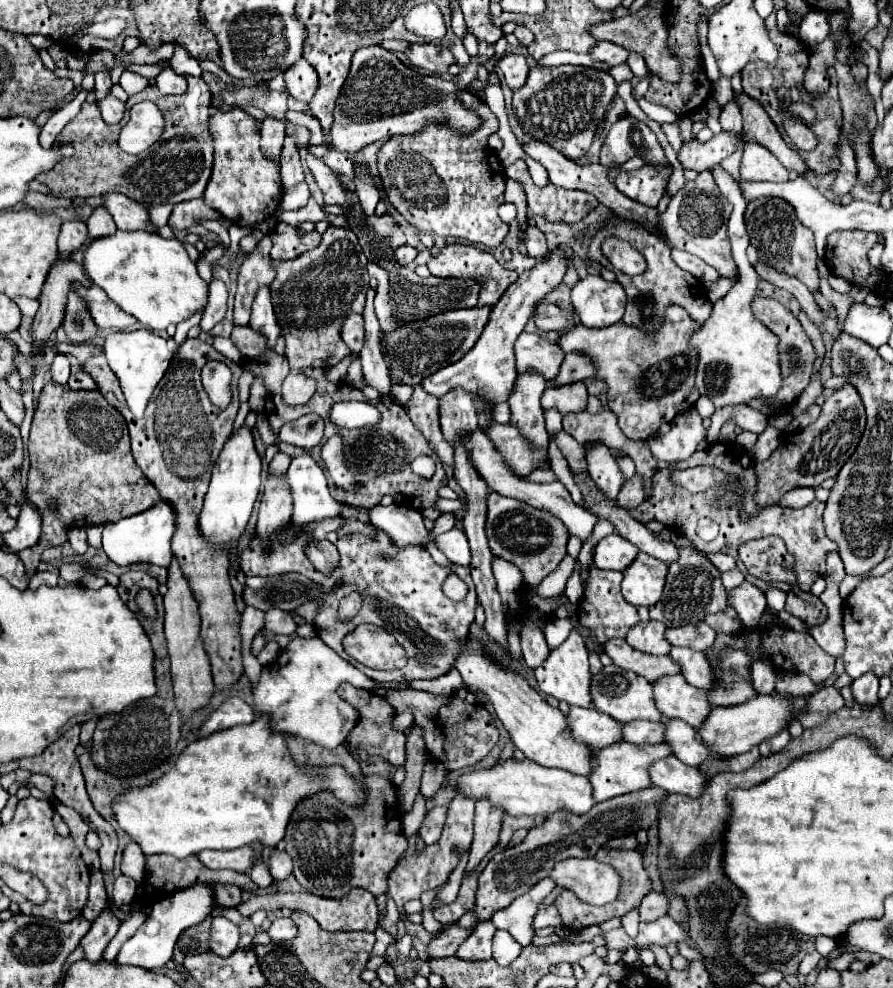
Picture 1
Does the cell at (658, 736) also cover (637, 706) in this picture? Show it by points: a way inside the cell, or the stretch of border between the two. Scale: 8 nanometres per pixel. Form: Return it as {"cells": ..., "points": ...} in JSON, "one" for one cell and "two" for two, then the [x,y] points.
{"cells":"two","points":[[623,725],[626,725],[628,722],[631,722],[632,720],[649,720],[652,722],[662,721]]}

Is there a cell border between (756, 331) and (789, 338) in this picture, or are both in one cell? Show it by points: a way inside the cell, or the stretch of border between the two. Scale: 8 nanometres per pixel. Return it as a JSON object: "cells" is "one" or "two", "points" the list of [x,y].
{"cells":"two","points":[[758,294],[750,304],[751,311],[762,324],[766,325],[766,328],[769,328],[779,338],[779,363],[781,364],[782,377]]}

